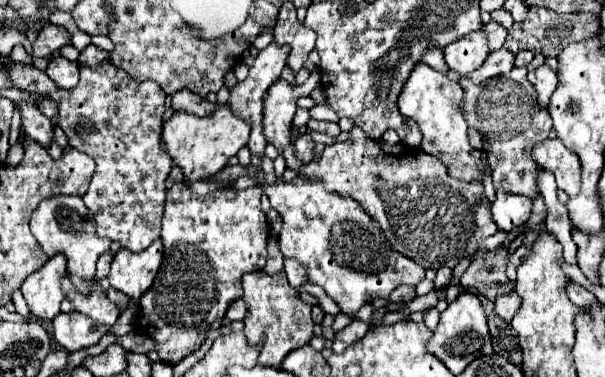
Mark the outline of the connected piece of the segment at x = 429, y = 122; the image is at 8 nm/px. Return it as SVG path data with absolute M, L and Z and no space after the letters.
M423 62L417 63L417 67L413 67L409 79L405 81L405 87L401 89L397 103L399 103L401 115L419 123L421 133L423 133L421 149L425 153L439 157L447 165L447 169L453 177L465 179L465 181L481 181L483 173L489 175L489 165L487 165L485 155L481 151L473 149L469 143L467 123L465 123L465 117L461 111L463 91L457 83L447 79L445 73L437 73L435 69L431 69Z

